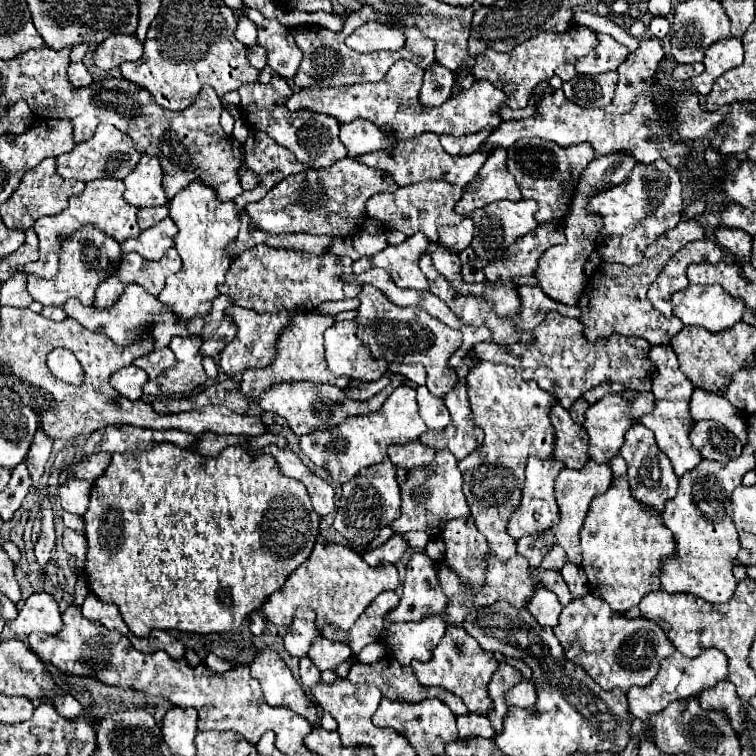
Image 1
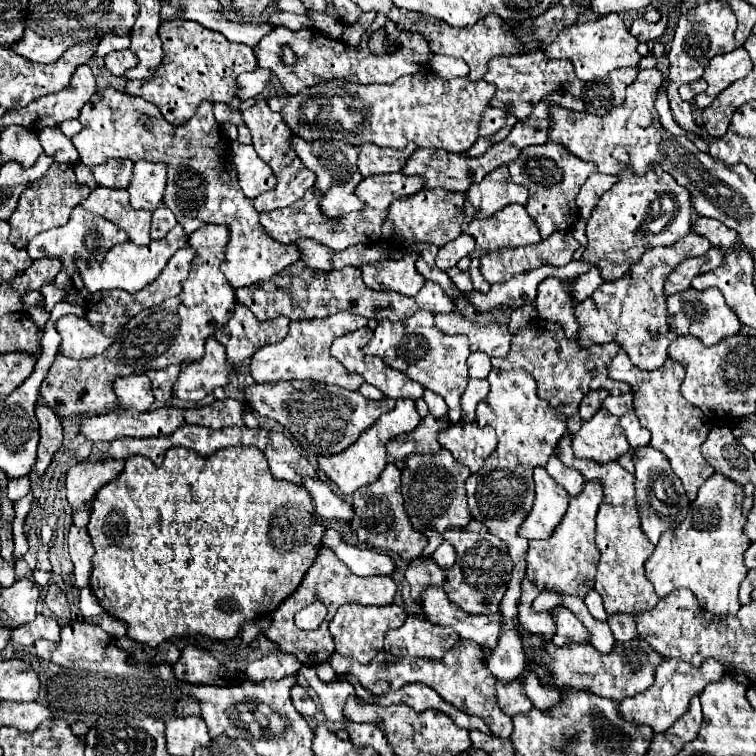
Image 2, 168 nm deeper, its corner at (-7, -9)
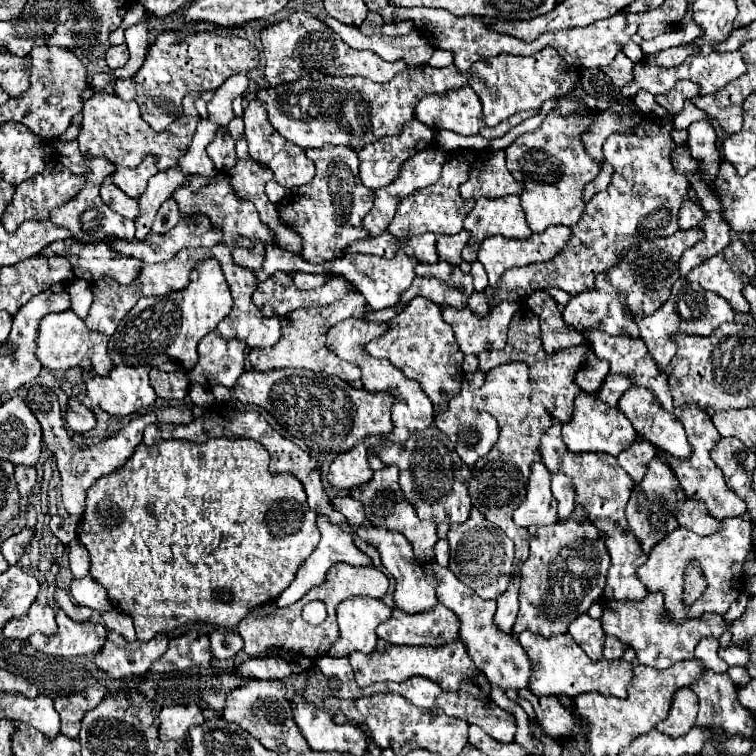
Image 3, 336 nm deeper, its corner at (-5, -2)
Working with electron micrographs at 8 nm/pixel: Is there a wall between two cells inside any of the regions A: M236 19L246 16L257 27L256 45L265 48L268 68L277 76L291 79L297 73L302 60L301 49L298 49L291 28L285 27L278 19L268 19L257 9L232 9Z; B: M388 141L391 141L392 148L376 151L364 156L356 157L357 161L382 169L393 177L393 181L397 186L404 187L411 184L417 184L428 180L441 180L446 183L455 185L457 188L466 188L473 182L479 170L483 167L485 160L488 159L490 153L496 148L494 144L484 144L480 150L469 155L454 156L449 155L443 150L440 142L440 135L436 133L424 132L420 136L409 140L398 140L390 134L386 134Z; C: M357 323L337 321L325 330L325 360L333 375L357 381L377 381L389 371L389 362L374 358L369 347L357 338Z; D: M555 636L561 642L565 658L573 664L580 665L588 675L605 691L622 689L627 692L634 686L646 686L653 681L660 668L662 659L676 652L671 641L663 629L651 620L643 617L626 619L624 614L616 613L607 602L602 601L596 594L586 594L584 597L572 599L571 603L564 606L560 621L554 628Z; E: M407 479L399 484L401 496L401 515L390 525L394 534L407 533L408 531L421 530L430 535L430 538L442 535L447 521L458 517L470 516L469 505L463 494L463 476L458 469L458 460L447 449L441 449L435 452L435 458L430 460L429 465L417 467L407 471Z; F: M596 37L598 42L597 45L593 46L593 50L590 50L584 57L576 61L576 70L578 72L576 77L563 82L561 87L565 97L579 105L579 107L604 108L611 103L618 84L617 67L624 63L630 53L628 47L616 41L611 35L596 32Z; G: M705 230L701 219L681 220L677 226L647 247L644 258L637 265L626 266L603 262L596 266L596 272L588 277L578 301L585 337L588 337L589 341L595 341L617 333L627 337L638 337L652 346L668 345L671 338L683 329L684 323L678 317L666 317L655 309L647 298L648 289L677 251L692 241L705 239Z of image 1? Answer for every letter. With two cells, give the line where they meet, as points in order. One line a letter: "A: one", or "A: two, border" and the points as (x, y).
A: one
B: one
C: one
D: one
E: one
F: two, border (615, 70), (606, 70), (598, 74), (578, 74)
G: one

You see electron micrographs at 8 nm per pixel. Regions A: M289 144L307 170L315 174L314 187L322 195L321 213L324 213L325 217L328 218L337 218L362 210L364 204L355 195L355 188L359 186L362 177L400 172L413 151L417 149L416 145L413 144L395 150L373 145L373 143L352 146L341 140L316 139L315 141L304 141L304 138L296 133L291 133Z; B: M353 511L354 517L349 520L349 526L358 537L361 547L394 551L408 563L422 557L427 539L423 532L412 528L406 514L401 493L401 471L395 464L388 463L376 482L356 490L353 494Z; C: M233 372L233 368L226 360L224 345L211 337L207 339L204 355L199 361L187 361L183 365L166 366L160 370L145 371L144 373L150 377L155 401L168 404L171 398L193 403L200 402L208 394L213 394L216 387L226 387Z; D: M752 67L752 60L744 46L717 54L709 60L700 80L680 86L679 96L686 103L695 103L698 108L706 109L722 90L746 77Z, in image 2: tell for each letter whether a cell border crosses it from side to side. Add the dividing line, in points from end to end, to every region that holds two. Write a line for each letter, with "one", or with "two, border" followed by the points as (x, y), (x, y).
A: two, border (359, 146), (356, 164), (362, 176)
B: one
C: two, border (180, 365), (175, 382), (171, 387), (170, 393), (173, 397)
D: two, border (702, 77), (706, 82), (705, 90), (698, 93), (693, 98), (693, 102)

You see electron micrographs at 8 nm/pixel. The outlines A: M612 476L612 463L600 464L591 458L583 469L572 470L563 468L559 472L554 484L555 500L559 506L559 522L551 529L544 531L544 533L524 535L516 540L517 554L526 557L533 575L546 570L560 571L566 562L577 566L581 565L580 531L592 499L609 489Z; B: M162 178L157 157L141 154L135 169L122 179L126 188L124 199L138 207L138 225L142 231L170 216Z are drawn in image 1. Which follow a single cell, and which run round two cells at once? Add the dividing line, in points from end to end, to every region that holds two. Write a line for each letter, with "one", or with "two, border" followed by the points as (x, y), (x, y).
A: two, border (566, 561), (562, 550), (555, 546), (537, 567), (530, 568)
B: two, border (167, 205), (158, 204), (144, 206), (139, 209)

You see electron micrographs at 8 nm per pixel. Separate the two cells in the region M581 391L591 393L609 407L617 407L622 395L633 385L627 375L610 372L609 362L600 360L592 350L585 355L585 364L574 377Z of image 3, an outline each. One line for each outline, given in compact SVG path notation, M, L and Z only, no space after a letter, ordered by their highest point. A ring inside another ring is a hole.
M592 350L585 355L585 364L578 368L574 377L581 391L591 393L592 396L598 394L599 388L602 387L603 380L609 375L610 365L606 360L600 360Z
M609 372L609 375L603 380L602 387L599 388L595 397L602 399L609 407L617 407L622 395L633 385L627 375L619 375Z

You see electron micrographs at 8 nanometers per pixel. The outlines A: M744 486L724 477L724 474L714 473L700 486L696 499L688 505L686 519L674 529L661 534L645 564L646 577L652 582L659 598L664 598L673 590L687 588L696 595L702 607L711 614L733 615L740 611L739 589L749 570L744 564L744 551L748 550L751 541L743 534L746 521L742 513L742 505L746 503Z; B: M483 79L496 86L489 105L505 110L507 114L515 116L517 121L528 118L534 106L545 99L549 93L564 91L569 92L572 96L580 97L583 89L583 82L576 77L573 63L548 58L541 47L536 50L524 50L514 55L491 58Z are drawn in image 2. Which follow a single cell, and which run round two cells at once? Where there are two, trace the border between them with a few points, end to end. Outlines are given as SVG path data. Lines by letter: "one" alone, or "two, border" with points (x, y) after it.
A: one
B: one

